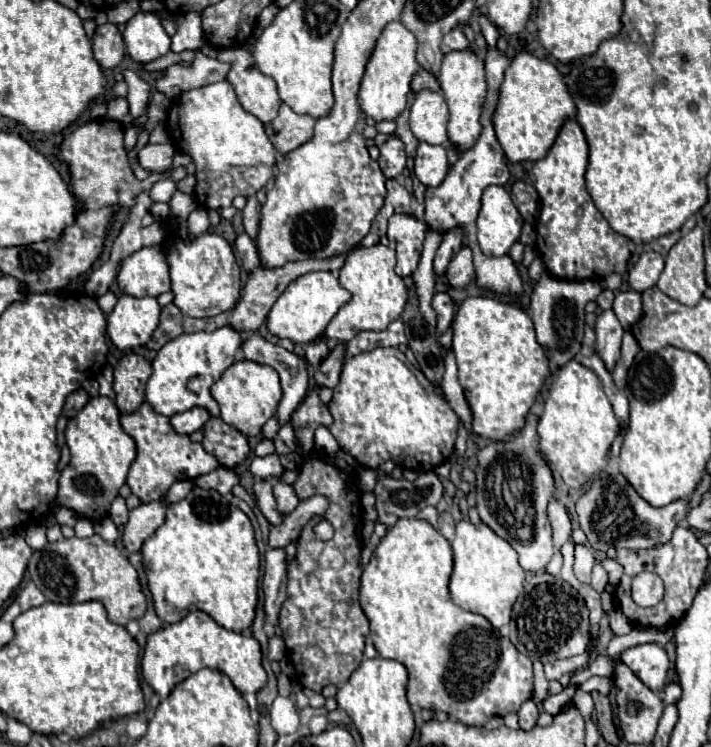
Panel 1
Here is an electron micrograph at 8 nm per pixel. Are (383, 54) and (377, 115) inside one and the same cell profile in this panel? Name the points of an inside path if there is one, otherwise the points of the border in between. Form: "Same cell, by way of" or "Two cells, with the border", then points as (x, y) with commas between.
Same cell, by way of (374, 109)

